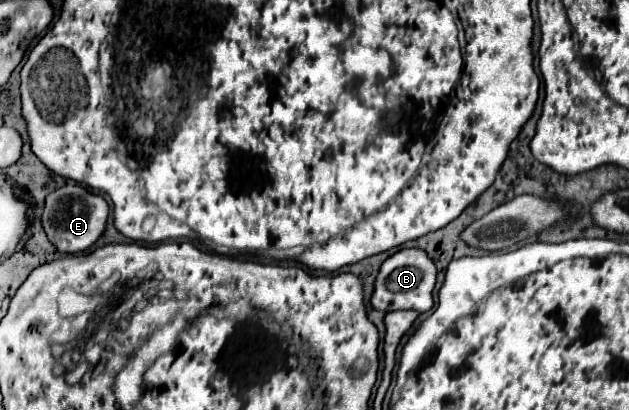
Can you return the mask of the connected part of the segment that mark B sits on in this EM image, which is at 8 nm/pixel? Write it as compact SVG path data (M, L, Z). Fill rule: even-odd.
M404 248L392 254L380 268L376 276L376 290L372 296L372 306L376 310L416 310L428 312L434 308L434 288L436 288L438 268L434 260L420 248Z

